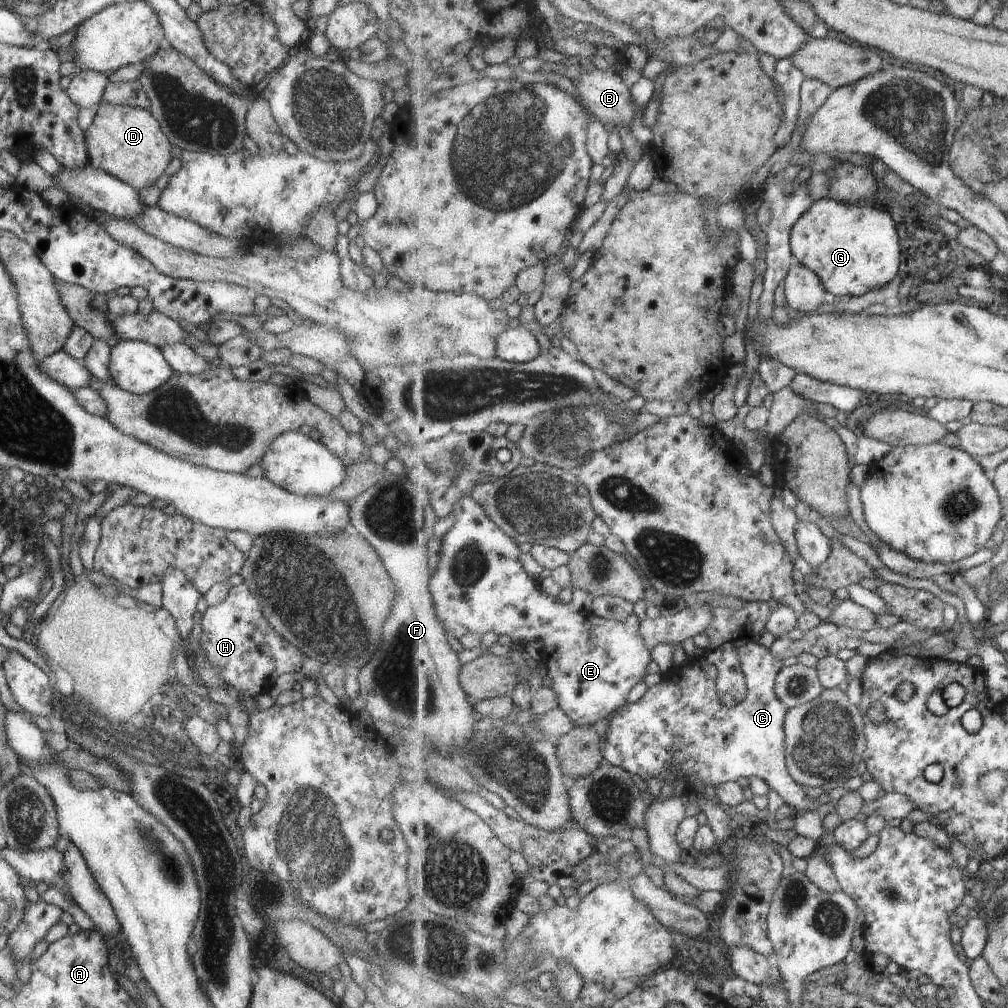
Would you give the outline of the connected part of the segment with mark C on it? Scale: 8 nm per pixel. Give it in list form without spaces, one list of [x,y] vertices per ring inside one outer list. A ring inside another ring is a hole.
[[[756,639],[743,644],[737,650],[737,656],[749,690],[745,701],[733,708],[723,706],[717,694],[718,668],[708,662],[704,655],[697,656],[681,666],[673,666],[658,684],[649,687],[649,692],[641,700],[628,701],[611,718],[602,750],[605,761],[615,767],[625,768],[640,782],[647,776],[652,776],[663,780],[664,784],[670,784],[668,780],[675,778],[674,780],[680,784],[679,789],[676,789],[677,792],[688,789],[692,794],[702,791],[703,785],[706,784],[712,784],[717,788],[724,782],[755,776],[768,782],[769,786],[789,807],[794,808],[797,814],[819,812],[821,808],[827,811],[830,806],[821,806],[817,798],[811,800],[805,796],[807,787],[802,786],[801,782],[797,782],[791,776],[787,766],[785,721],[789,709],[776,694],[777,675],[785,668],[781,658],[775,658],[771,650],[759,645]]]

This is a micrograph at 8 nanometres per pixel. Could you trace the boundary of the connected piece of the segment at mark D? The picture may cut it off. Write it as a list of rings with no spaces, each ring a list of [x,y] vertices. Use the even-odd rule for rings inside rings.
[[[99,103],[84,131],[88,164],[131,186],[135,191],[154,185],[171,160],[169,140],[147,109]]]

